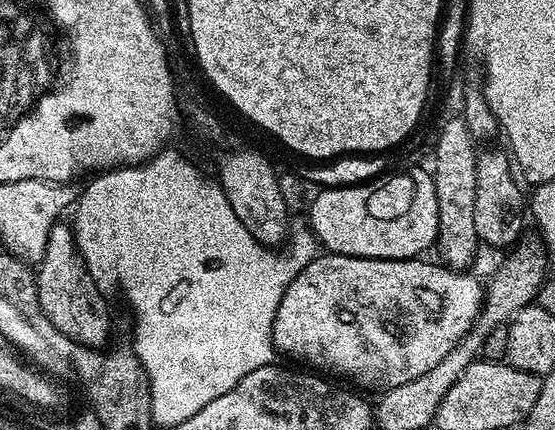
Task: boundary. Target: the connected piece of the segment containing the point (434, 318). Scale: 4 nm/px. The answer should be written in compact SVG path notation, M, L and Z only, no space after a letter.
M330 253L316 254L309 265L293 277L281 297L281 305L273 317L271 346L280 356L300 359L308 363L303 364L308 368L332 376L348 375L363 387L396 387L421 377L421 373L429 373L429 369L433 369L445 353L449 353L471 332L471 326L485 302L485 287L471 273L453 271L438 262L426 263L425 260L423 257L362 259Z

